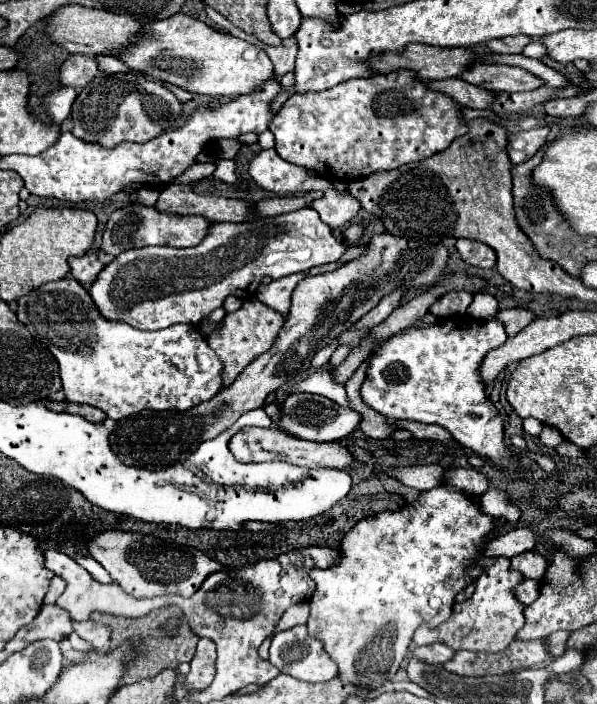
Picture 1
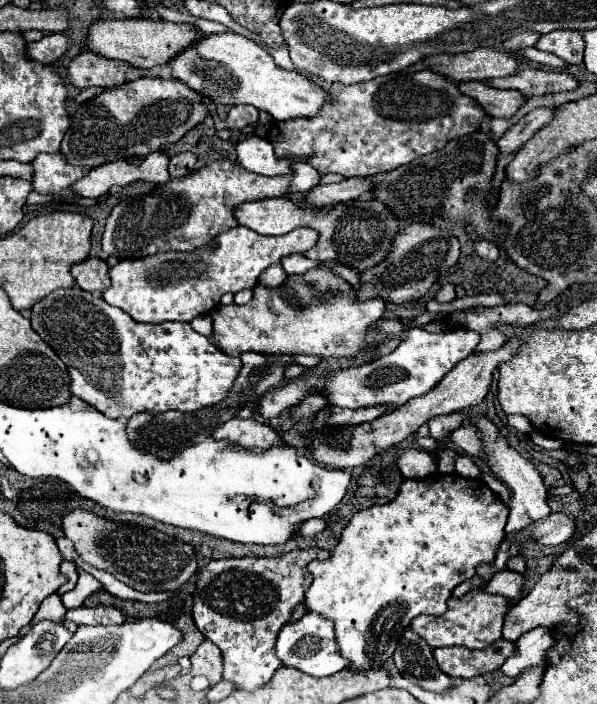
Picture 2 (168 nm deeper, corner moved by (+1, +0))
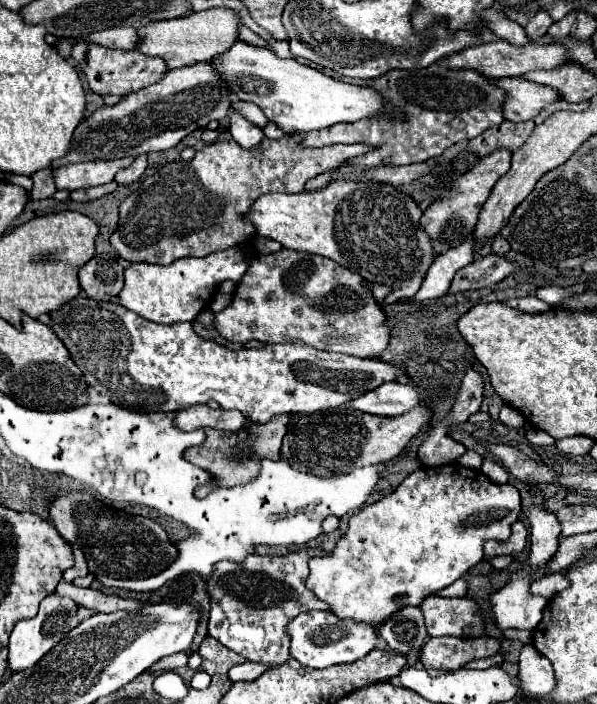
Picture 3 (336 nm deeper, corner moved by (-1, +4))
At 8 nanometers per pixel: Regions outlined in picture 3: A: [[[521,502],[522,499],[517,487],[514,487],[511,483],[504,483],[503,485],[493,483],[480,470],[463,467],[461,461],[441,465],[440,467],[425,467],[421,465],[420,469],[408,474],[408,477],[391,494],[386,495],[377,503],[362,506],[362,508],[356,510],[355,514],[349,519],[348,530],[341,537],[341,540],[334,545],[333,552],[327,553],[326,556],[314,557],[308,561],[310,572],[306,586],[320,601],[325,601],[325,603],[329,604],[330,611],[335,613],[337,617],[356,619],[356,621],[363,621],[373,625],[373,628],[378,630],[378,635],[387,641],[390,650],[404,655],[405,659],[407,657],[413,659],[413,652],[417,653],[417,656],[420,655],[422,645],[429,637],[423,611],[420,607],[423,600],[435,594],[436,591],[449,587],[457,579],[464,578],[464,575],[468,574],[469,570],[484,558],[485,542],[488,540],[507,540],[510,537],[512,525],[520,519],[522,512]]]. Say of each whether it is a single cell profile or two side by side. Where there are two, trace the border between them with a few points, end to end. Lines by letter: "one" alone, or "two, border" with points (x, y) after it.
A: two, border (419, 606), (402, 606), (376, 628)

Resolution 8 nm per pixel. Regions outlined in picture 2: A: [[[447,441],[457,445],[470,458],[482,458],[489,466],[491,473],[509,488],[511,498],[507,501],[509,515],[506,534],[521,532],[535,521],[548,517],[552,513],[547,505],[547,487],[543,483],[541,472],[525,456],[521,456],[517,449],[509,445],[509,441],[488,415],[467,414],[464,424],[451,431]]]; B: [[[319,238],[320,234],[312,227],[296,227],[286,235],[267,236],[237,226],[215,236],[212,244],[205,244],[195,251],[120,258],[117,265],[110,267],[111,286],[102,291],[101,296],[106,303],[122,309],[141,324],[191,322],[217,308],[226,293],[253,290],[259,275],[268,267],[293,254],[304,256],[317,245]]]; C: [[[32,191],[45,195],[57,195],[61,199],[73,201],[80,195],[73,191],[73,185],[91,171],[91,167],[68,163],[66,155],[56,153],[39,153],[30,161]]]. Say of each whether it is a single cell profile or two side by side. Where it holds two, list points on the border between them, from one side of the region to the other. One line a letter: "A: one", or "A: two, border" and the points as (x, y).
A: two, border (464, 424), (469, 424), (475, 430), (477, 438), (481, 443), (482, 457)
B: one
C: one

